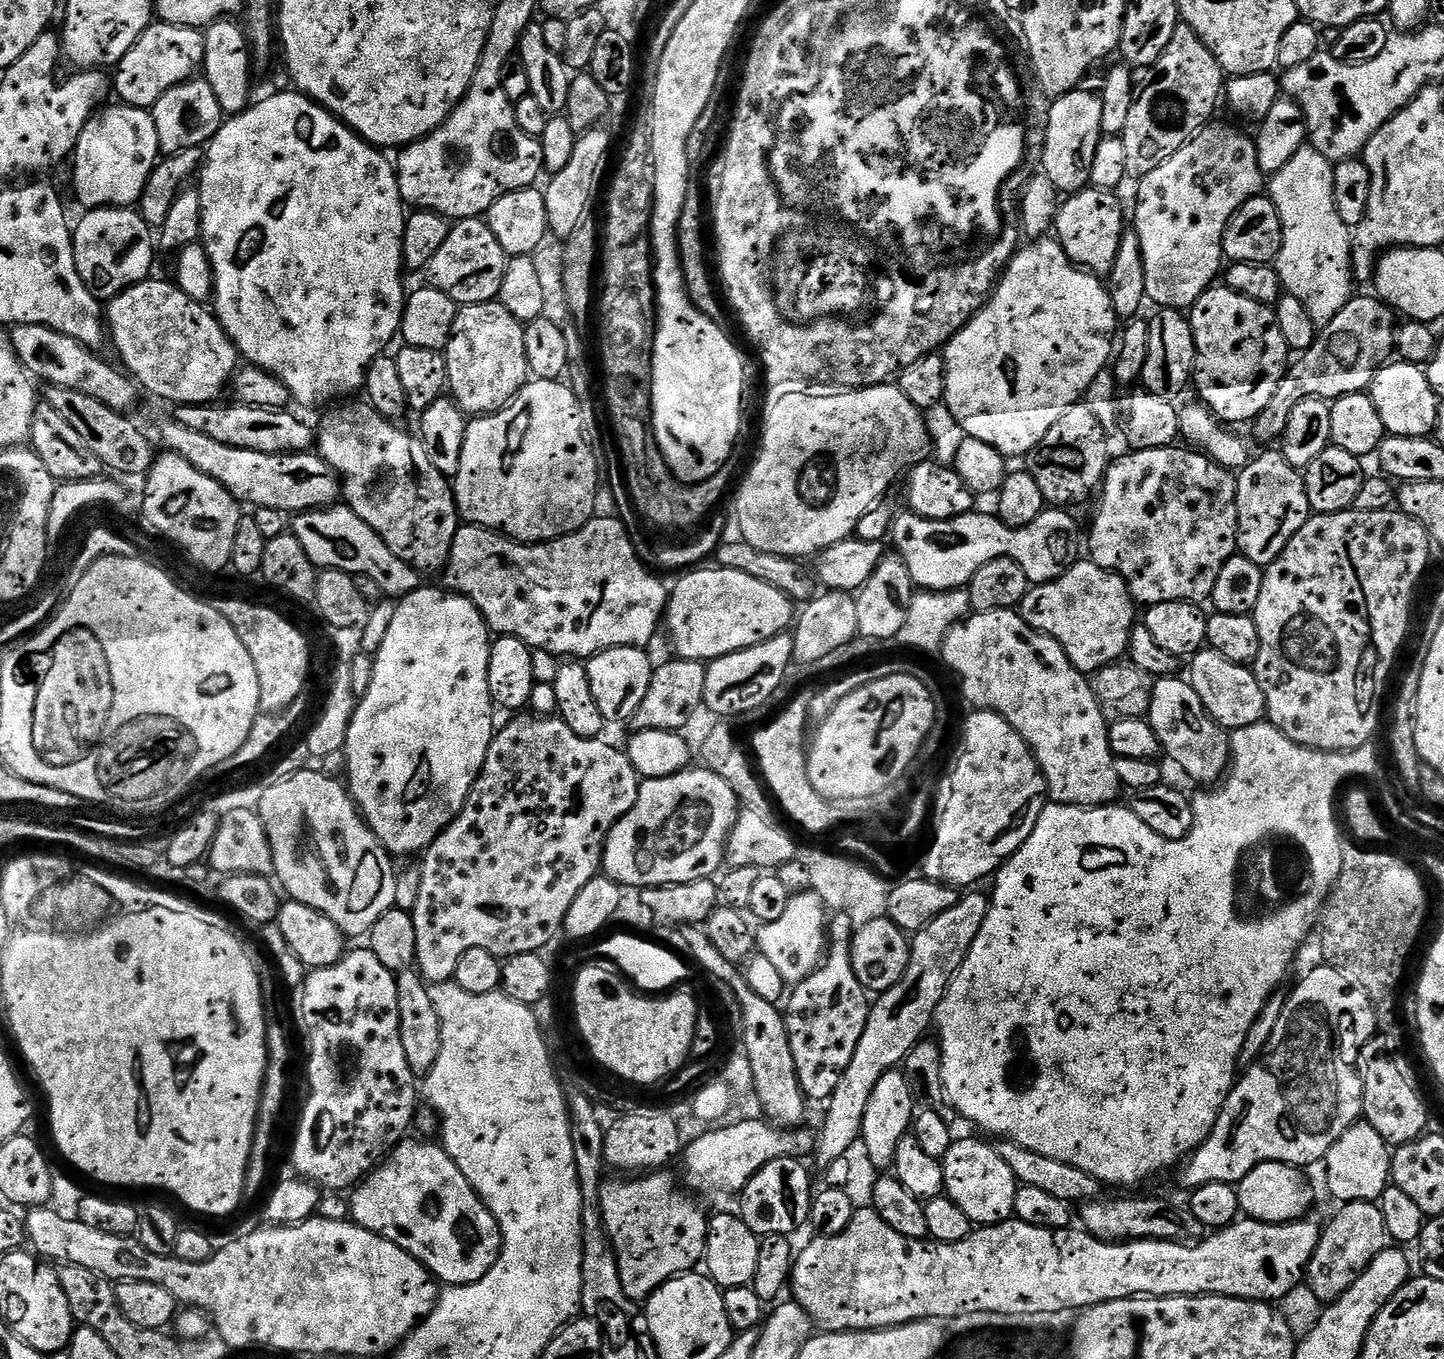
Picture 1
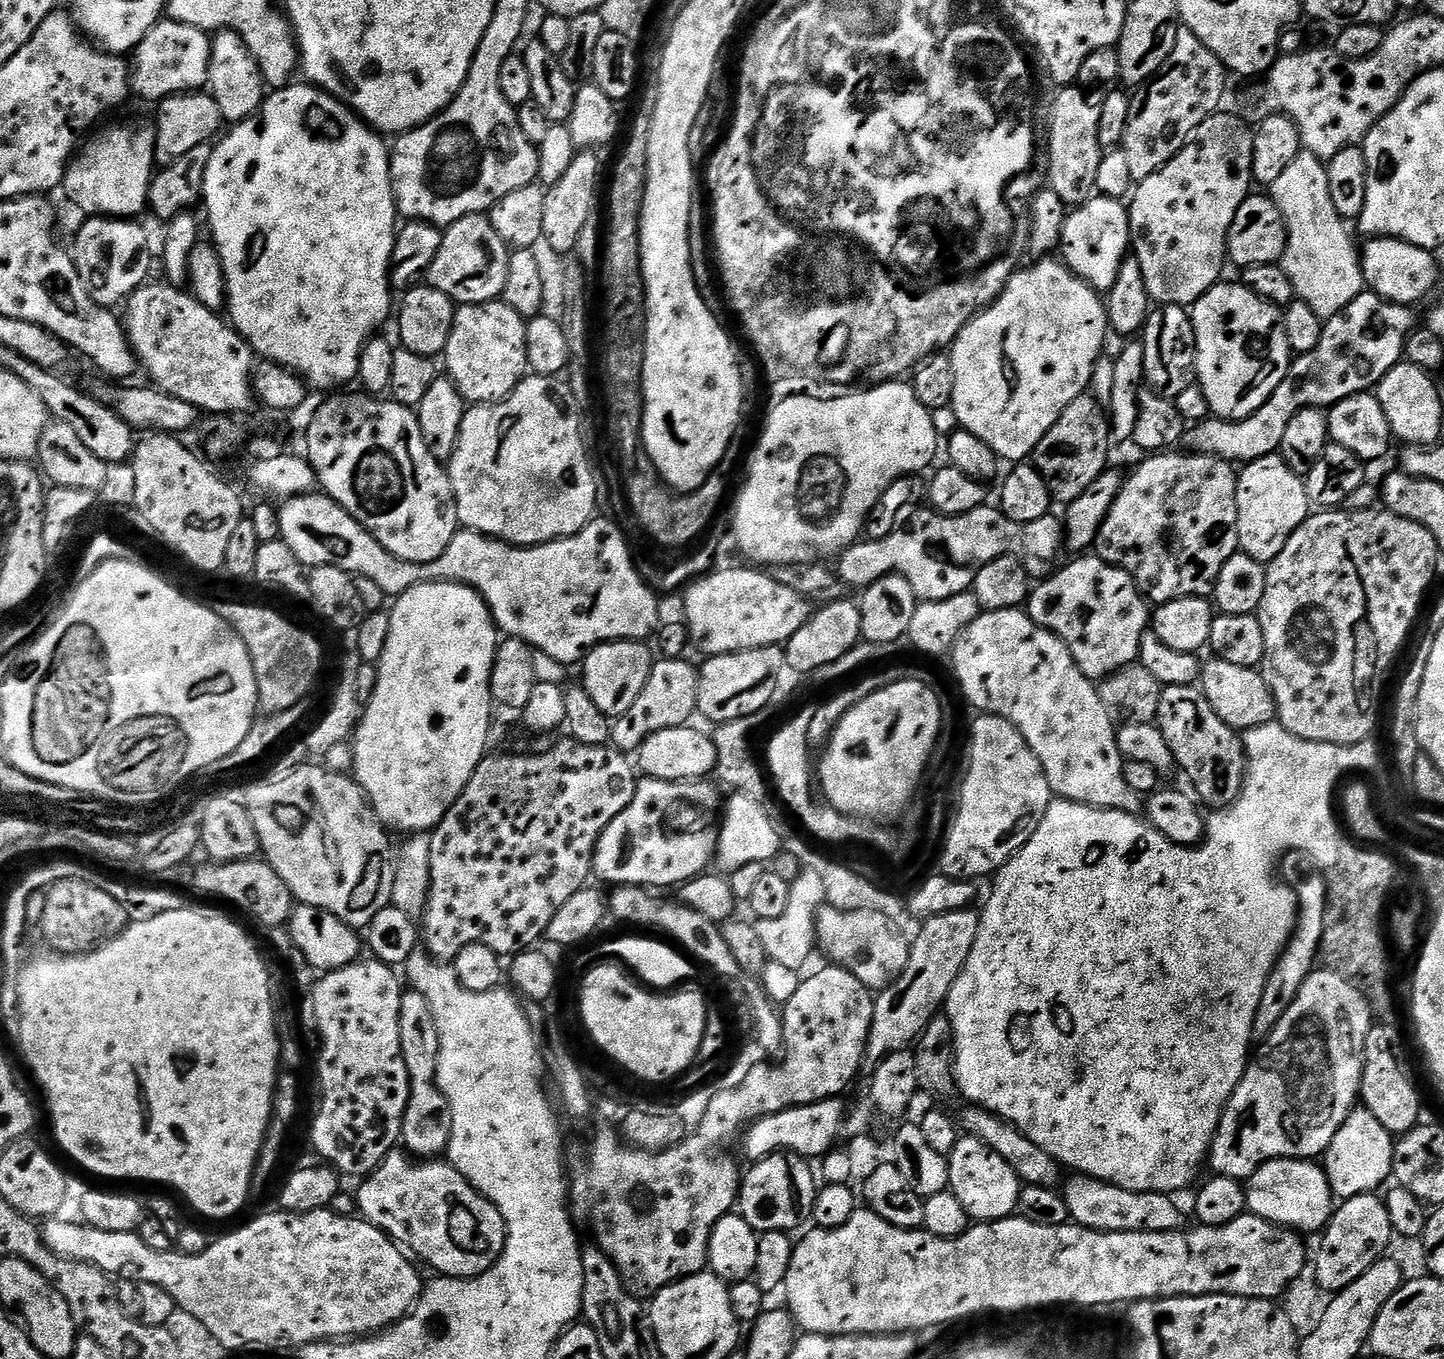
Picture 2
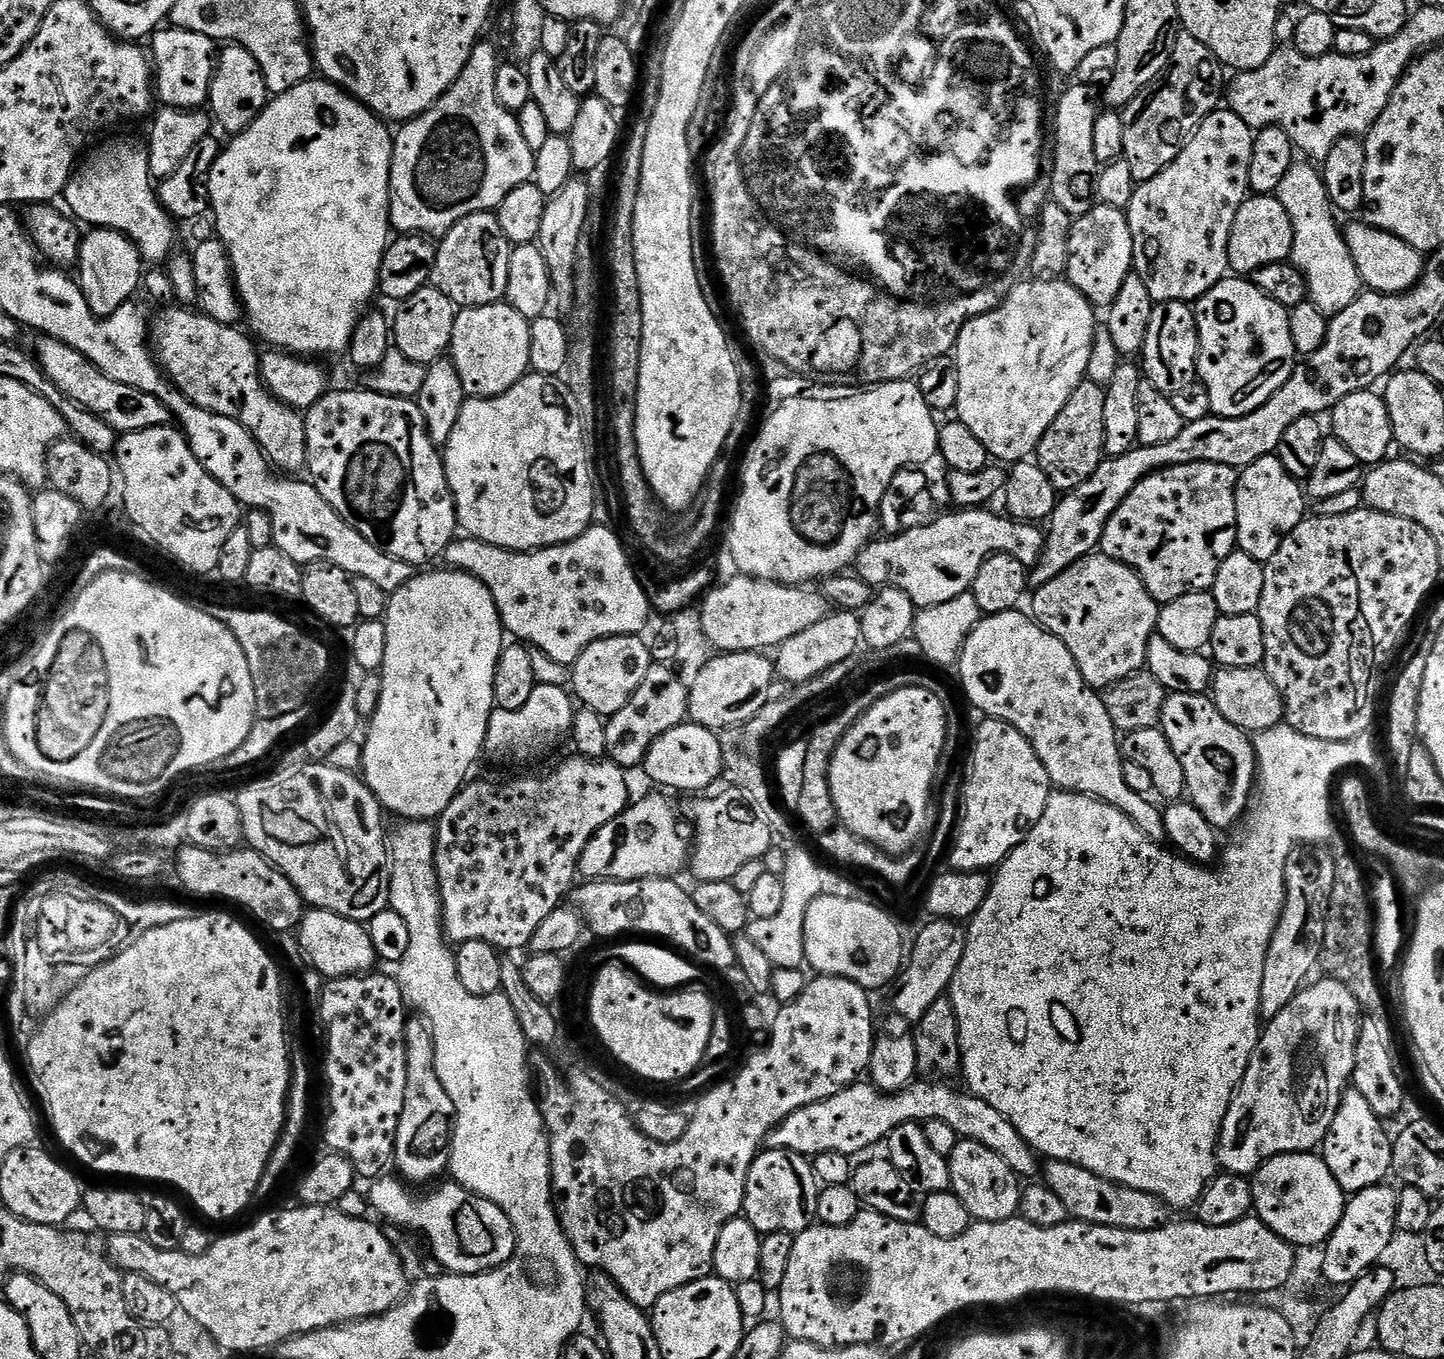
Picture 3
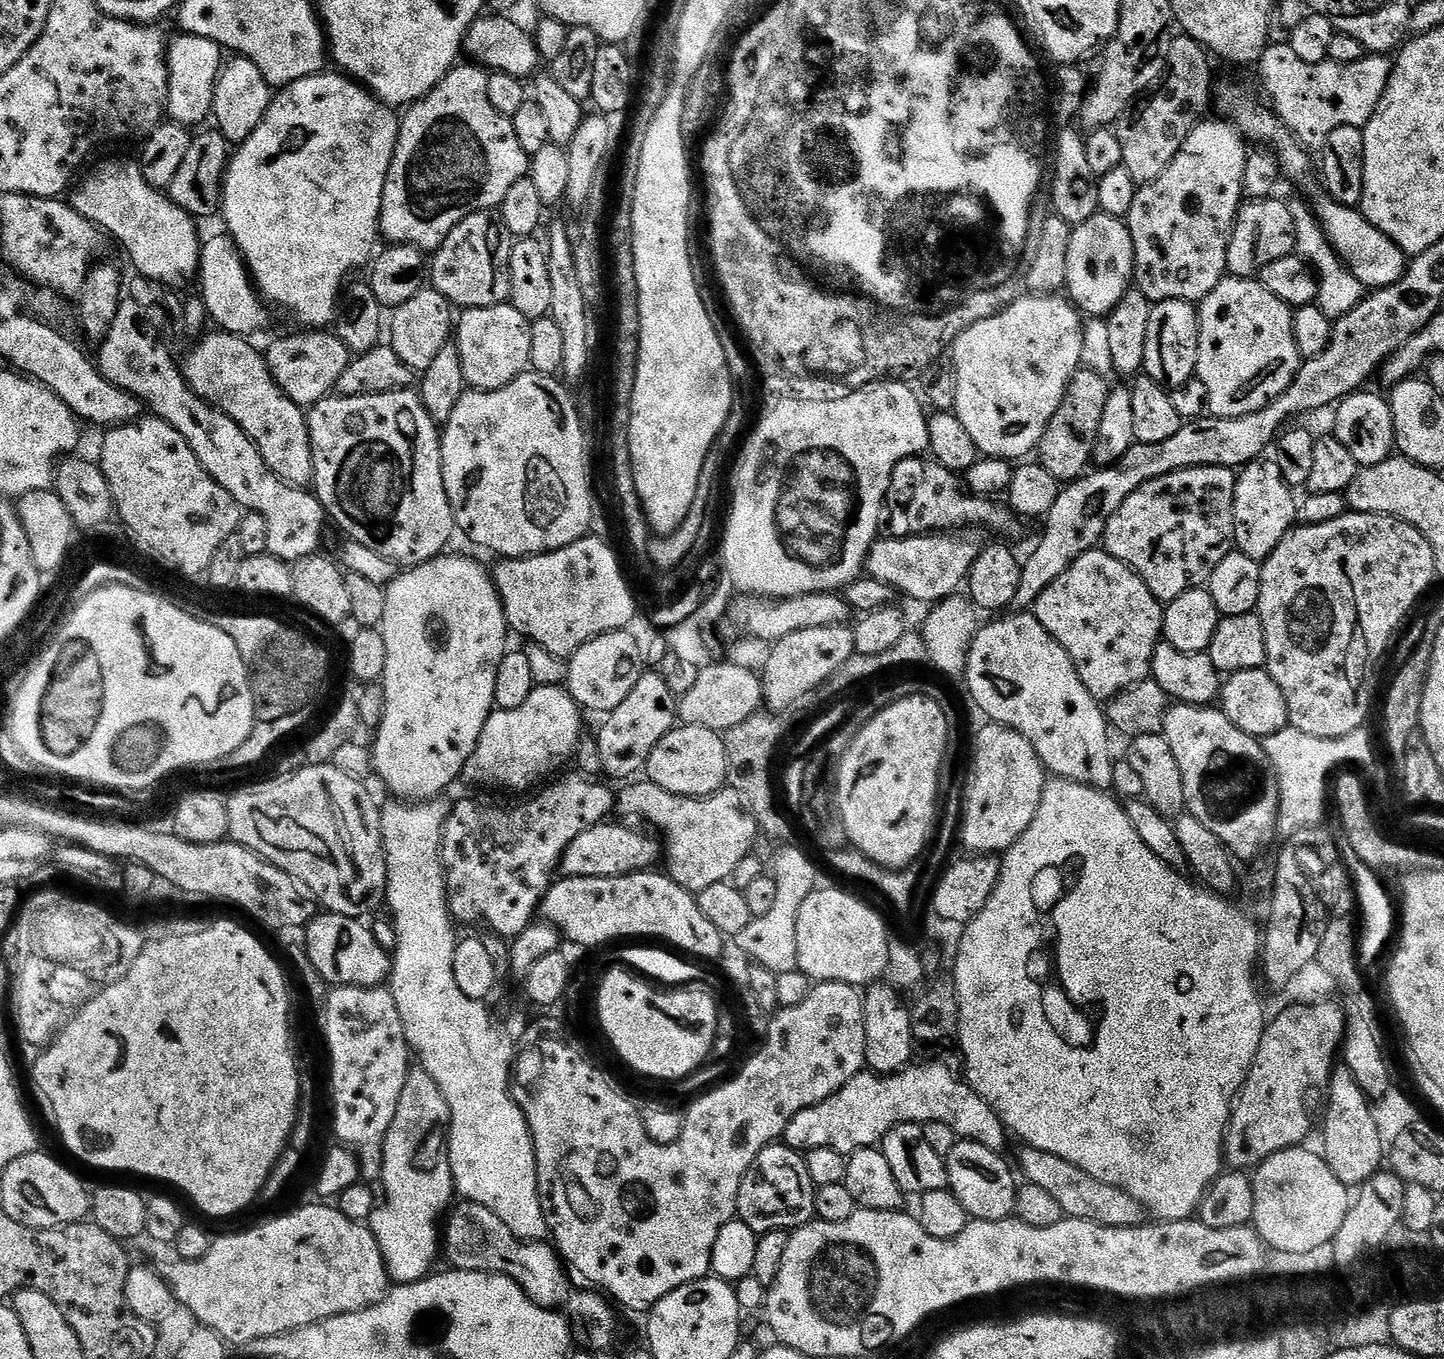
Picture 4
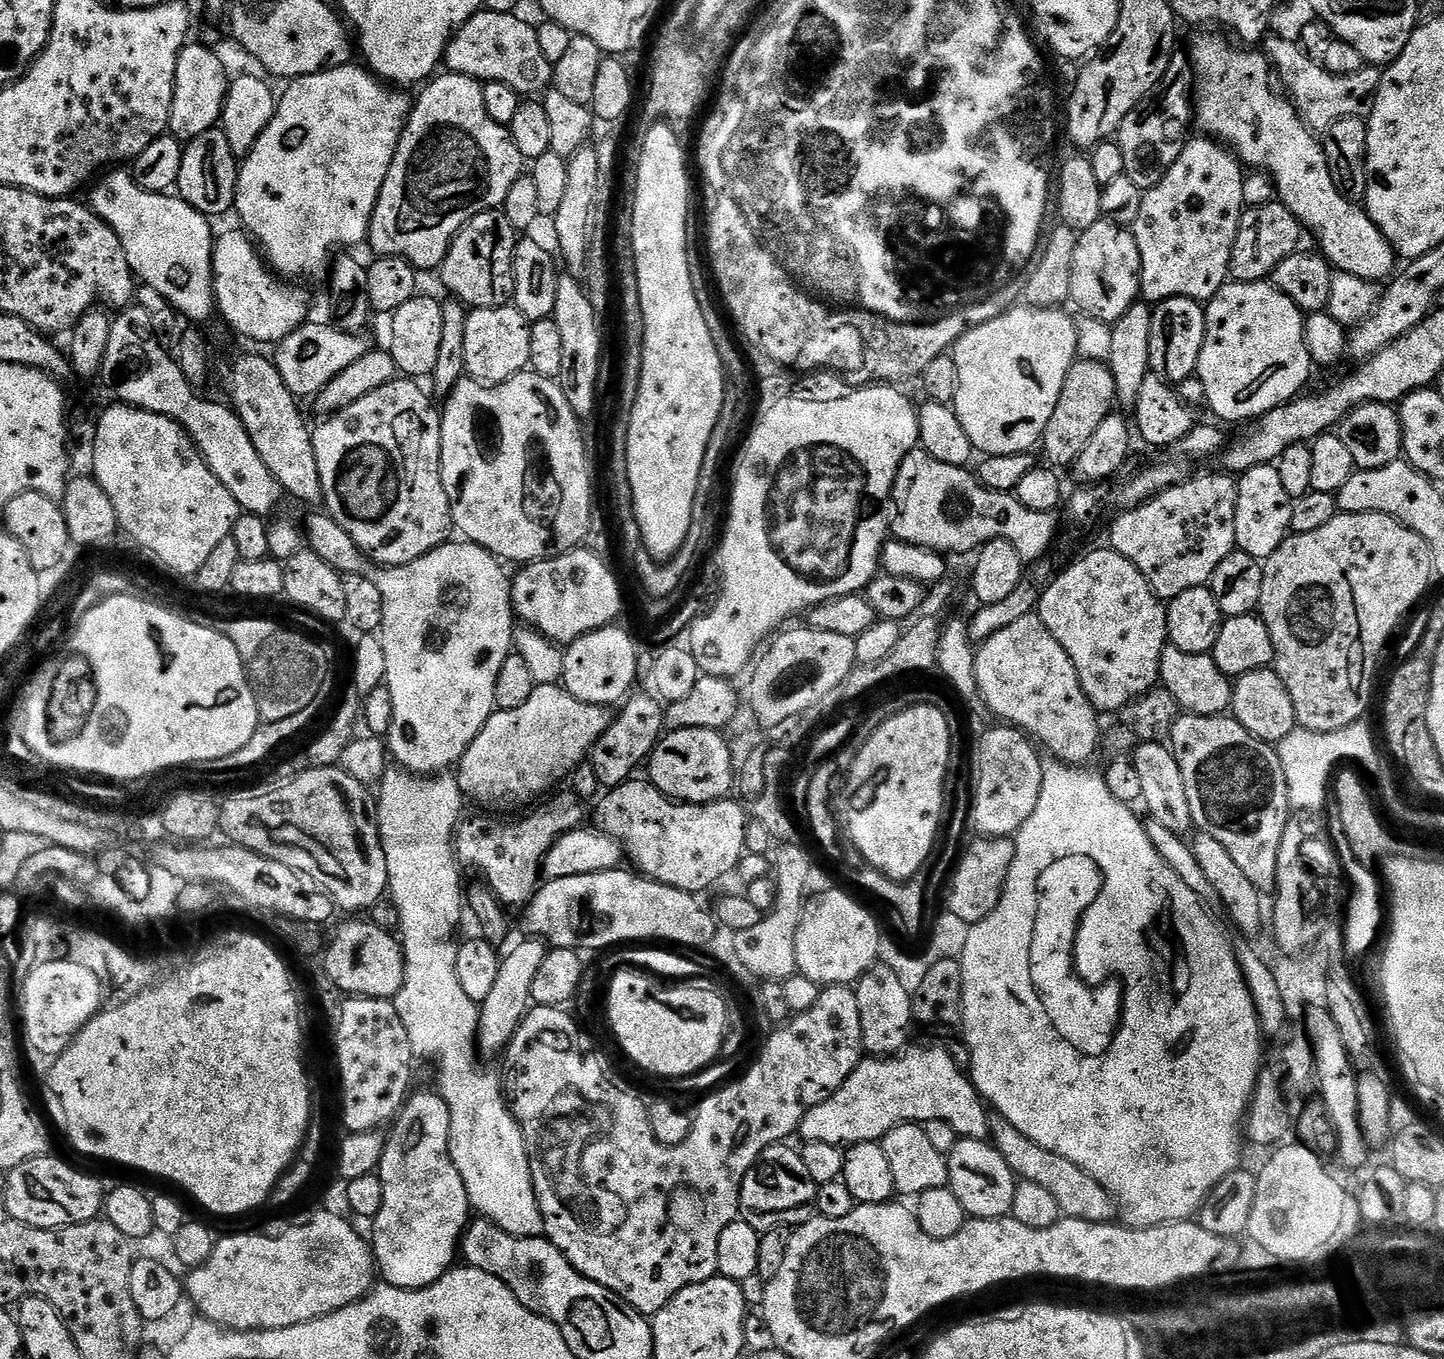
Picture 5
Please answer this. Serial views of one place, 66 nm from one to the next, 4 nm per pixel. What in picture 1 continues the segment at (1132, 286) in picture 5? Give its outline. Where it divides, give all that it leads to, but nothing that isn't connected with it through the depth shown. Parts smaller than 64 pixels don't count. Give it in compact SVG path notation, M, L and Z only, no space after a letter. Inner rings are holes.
M1089 186L1080 192L1071 193L1061 203L1060 212L1056 215L1054 236L1059 240L1064 253L1076 267L1101 278L1110 274L1126 231L1124 208L1116 195L1115 191L1104 192L1101 188Z

